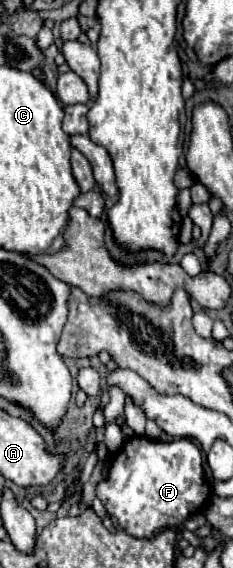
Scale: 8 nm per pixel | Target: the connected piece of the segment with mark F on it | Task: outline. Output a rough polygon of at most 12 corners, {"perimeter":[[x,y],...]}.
{"perimeter":[[128,437],[96,497],[150,539],[204,509],[190,439]]}

